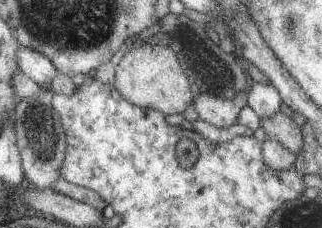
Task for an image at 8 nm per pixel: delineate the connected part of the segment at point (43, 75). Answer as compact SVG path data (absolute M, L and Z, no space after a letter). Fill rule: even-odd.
M26 46L19 49L19 69L42 87L50 86L51 81L60 74L59 69L46 54Z

